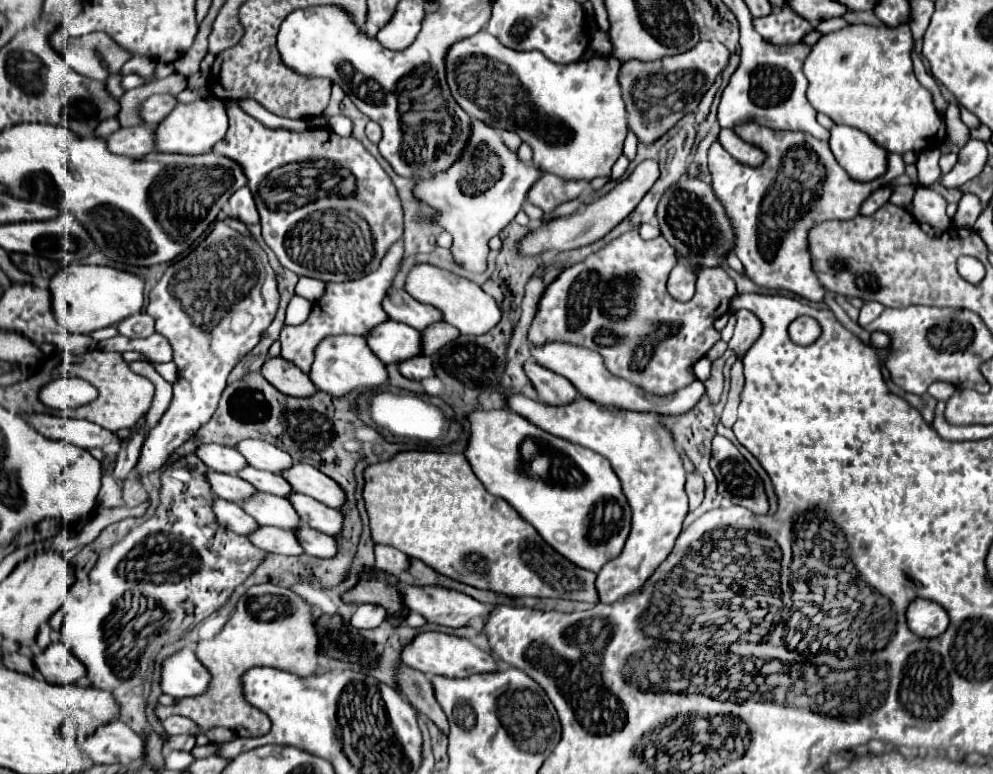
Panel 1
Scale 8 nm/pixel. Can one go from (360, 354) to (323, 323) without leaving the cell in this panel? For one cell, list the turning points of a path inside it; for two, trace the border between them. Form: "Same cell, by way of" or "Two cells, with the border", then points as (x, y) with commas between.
Two cells, with the border (309, 374), (312, 364), (315, 360), (315, 347), (318, 347), (319, 343), (322, 342), (323, 339), (334, 336), (341, 336), (344, 334), (365, 337)

